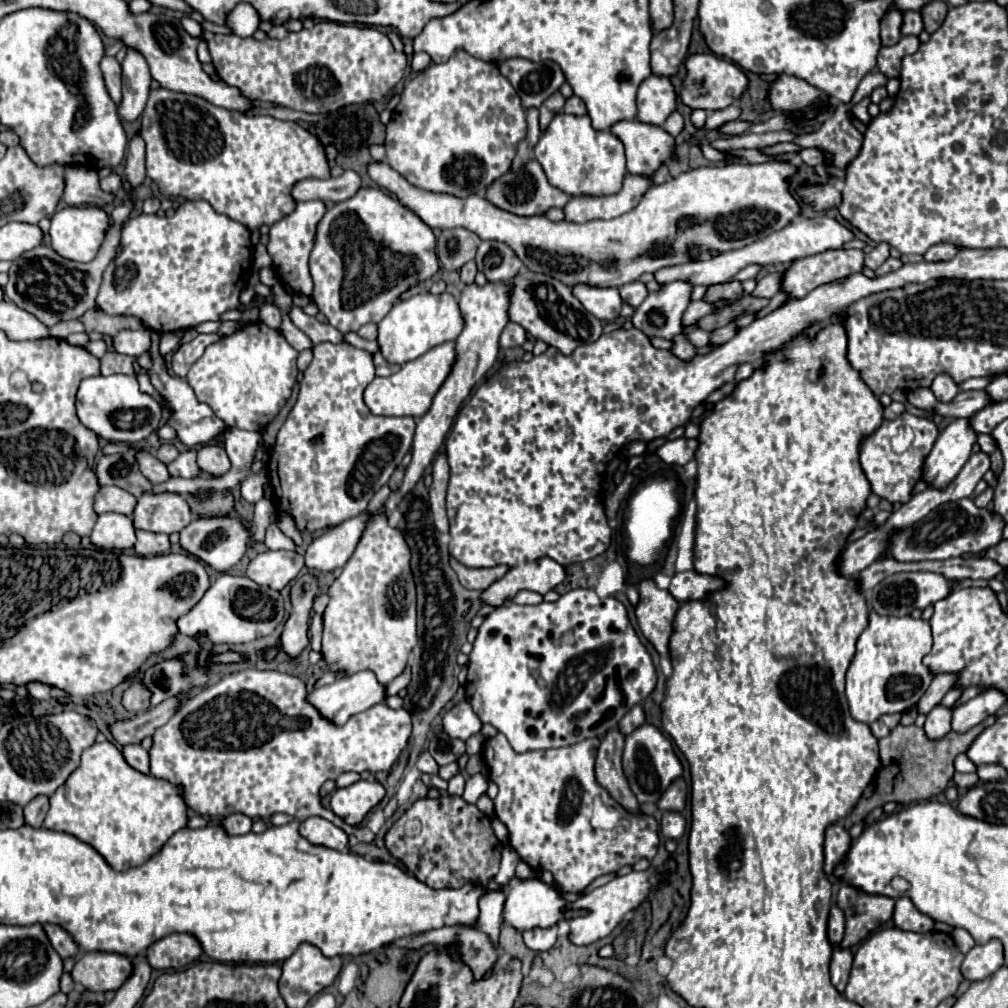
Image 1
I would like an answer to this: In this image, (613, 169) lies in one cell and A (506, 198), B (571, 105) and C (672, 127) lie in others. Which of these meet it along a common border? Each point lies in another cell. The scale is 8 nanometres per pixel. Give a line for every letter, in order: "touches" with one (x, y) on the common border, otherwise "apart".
A: touches (547, 179)
B: touches (573, 115)
C: apart

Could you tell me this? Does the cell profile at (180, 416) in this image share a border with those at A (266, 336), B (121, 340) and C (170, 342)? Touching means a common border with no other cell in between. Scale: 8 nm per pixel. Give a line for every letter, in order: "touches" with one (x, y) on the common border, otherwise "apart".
A: touches (205, 403)
B: touches (151, 340)
C: touches (159, 349)

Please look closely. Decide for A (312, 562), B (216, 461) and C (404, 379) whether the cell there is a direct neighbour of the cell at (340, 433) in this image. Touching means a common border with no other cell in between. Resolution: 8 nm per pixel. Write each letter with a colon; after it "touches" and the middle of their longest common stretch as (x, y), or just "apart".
A: touches (341, 523)
B: apart
C: touches (381, 415)

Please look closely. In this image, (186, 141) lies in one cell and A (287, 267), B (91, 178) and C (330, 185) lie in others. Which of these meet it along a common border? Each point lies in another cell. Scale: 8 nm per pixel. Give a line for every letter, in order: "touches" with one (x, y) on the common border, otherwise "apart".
A: touches (285, 215)
B: apart
C: touches (301, 181)

